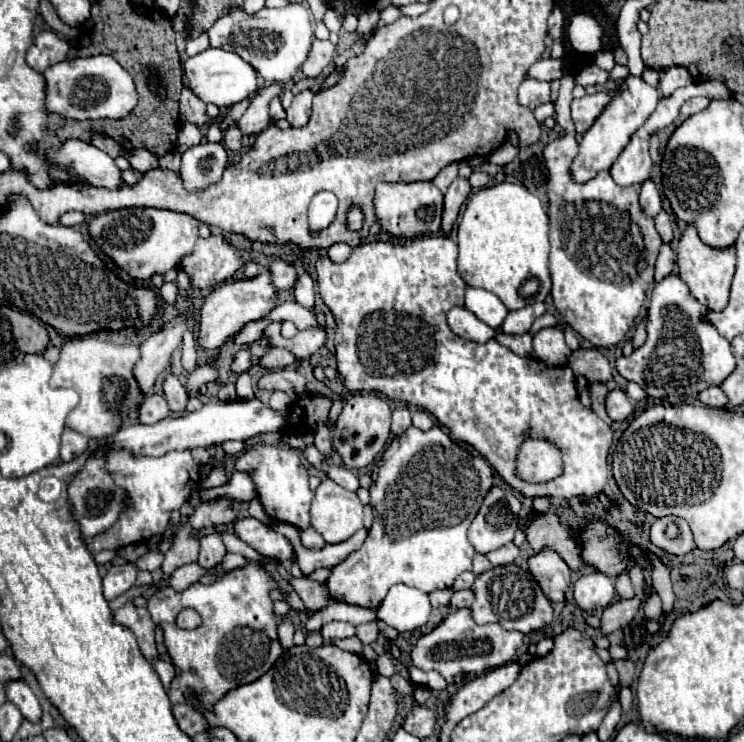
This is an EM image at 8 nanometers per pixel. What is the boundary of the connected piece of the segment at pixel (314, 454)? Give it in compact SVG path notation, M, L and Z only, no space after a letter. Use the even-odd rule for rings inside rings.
M306 445L302 453L304 453L304 457L306 457L314 467L320 467L320 463L324 461L324 455L316 449L316 445Z

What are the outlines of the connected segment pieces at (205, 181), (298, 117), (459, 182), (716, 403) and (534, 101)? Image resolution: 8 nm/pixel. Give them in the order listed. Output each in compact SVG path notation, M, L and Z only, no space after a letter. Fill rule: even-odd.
M200 143L182 155L180 175L188 191L200 191L222 177L228 153L222 143Z
M304 89L294 97L292 105L286 109L286 121L292 127L306 127L312 111L312 97L314 95L310 89Z
M456 177L452 181L452 185L448 187L446 195L444 195L444 213L442 213L442 231L450 233L458 211L462 207L462 203L466 201L466 197L470 195L470 183L464 177Z
M712 385L712 387L704 389L704 391L698 395L698 399L700 399L704 405L708 405L708 407L718 407L718 409L722 409L722 407L728 405L728 397L726 397L726 393L720 389L720 385Z
M524 79L518 87L518 103L536 109L538 105L544 105L550 101L550 83L536 81L536 79Z

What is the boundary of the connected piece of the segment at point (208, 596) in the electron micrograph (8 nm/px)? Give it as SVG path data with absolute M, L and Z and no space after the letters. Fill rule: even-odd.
M250 561L244 569L226 571L224 577L212 585L194 583L184 591L164 587L148 599L148 611L154 623L164 629L168 655L178 669L178 677L174 677L168 691L172 703L184 703L196 697L206 711L212 711L214 703L226 693L240 685L254 683L276 663L282 655L282 645L276 635L272 599L268 597L268 591L276 587L278 583L268 571L258 567L256 561ZM186 607L200 613L200 627L190 631L176 627L176 615Z

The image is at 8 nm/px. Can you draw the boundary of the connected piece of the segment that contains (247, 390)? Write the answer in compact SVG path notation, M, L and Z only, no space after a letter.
M242 373L236 381L236 393L238 393L238 399L252 399L254 397L254 387L250 383L250 375L248 373Z

